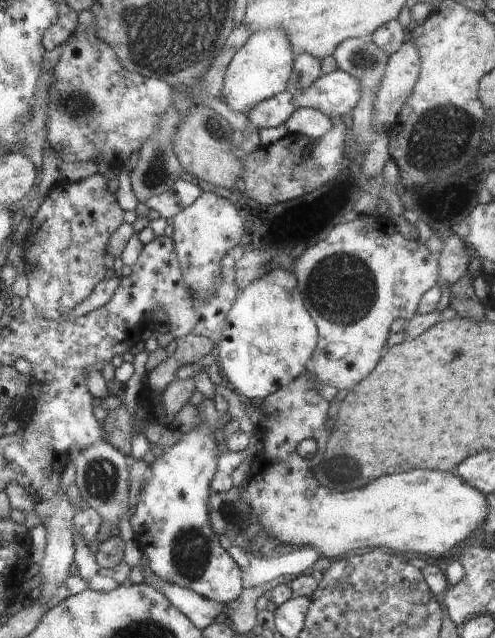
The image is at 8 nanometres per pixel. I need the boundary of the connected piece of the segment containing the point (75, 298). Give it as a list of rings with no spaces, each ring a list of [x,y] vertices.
[[[100,171],[76,183],[62,180],[44,197],[22,244],[28,278],[26,300],[33,304],[35,316],[57,321],[65,318],[105,278],[107,240],[125,220],[115,195],[107,190]]]

